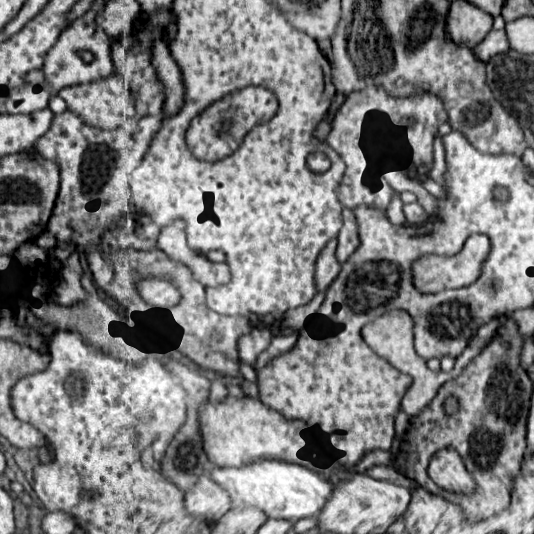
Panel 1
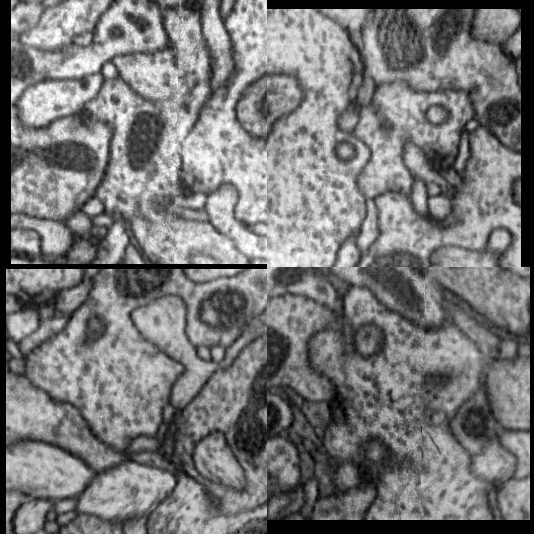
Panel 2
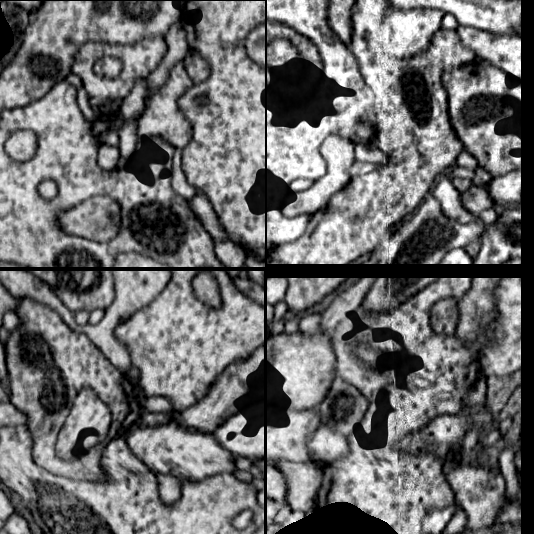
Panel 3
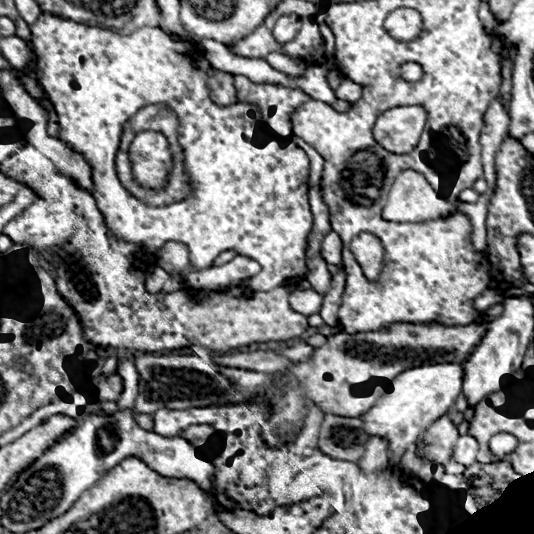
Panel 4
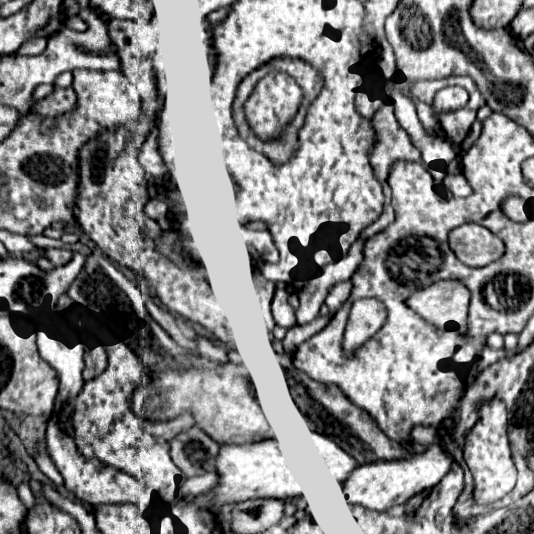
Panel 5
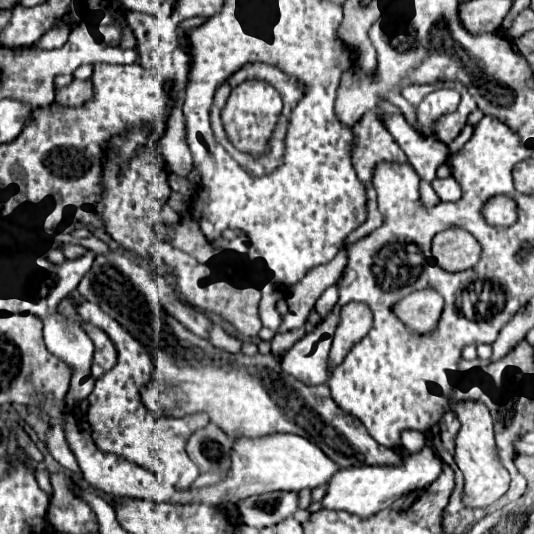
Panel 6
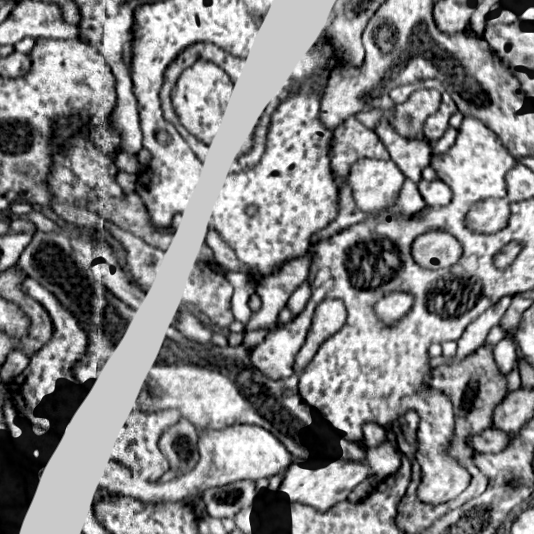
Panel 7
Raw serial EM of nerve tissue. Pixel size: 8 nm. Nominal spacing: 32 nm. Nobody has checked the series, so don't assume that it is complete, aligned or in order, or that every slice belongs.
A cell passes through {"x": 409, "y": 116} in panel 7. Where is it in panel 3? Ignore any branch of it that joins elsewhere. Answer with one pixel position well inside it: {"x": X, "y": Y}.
{"x": 108, "y": 67}

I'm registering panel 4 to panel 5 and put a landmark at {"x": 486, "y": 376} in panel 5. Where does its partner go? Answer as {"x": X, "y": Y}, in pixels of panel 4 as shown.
{"x": 491, "y": 224}

